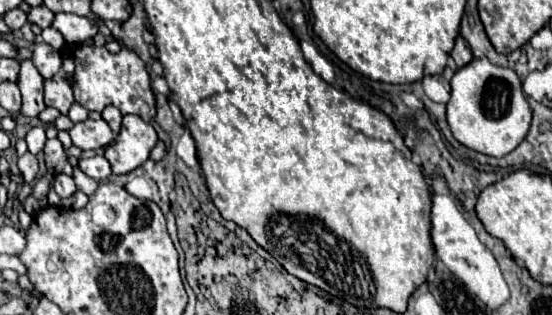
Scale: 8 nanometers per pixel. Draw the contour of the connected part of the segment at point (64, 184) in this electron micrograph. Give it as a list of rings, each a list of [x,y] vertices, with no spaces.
[[[59,174],[59,176],[55,178],[55,182],[53,182],[53,188],[55,188],[55,192],[57,192],[61,198],[69,198],[69,196],[77,190],[73,178],[67,176],[67,174]]]

